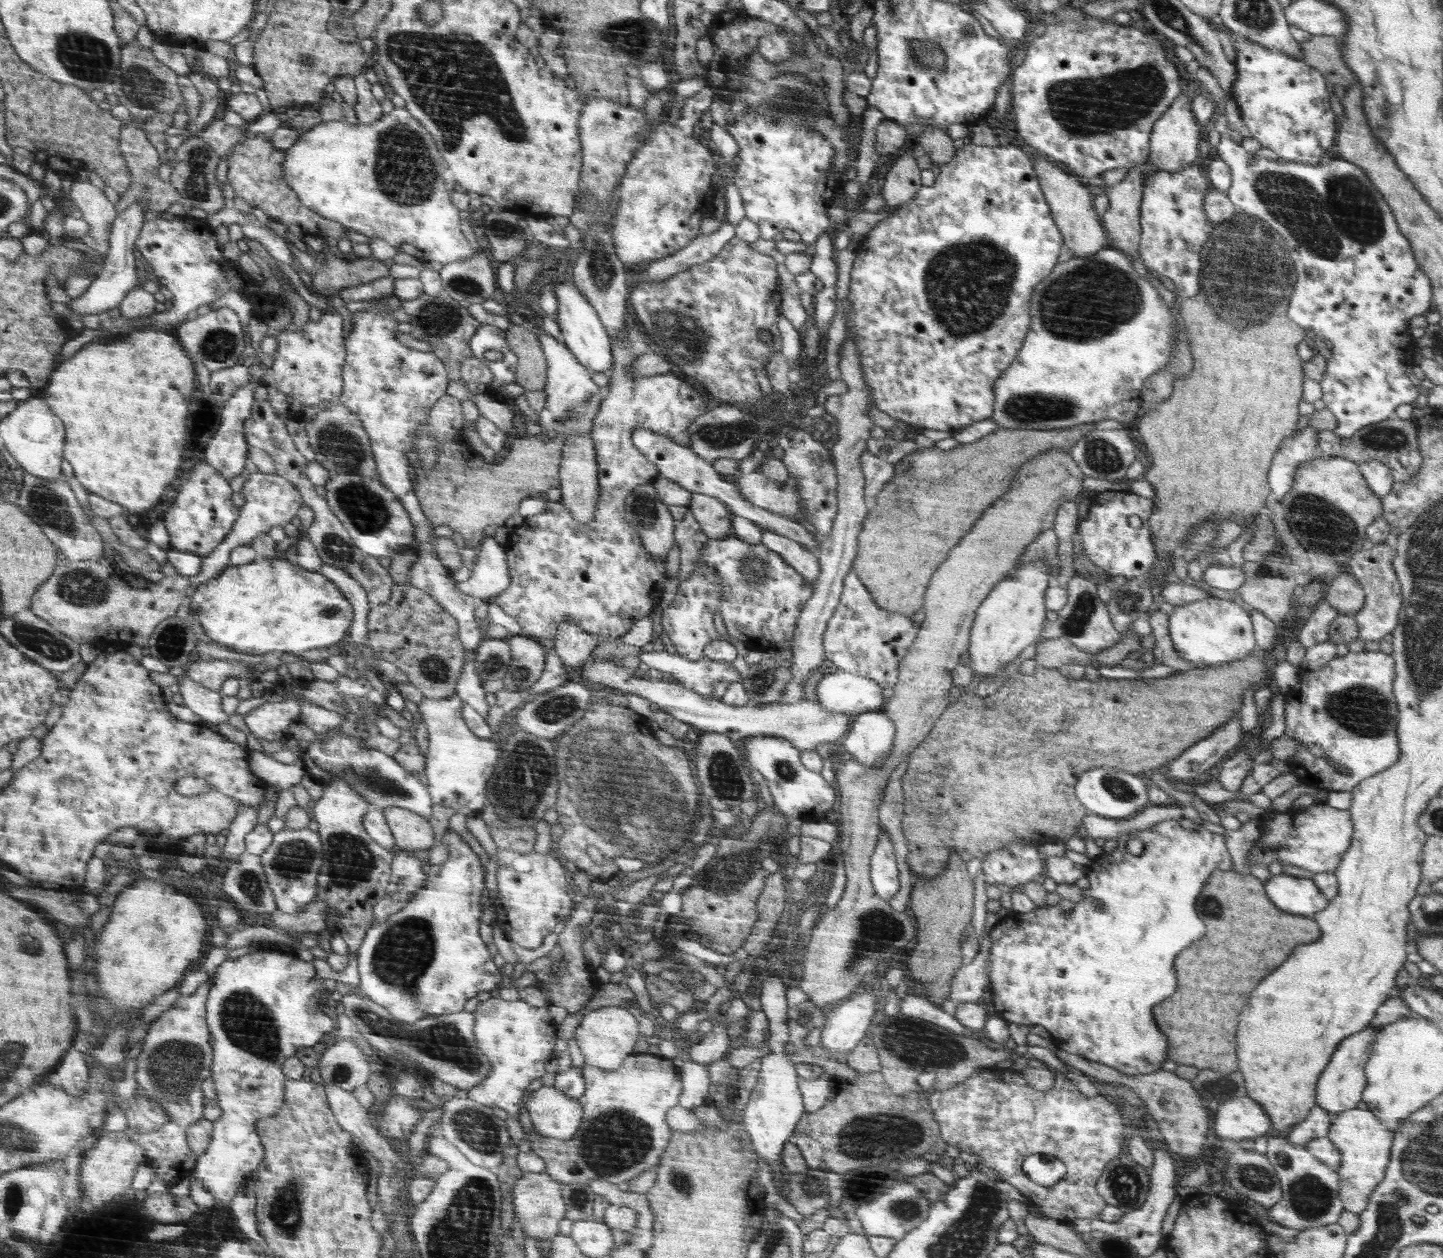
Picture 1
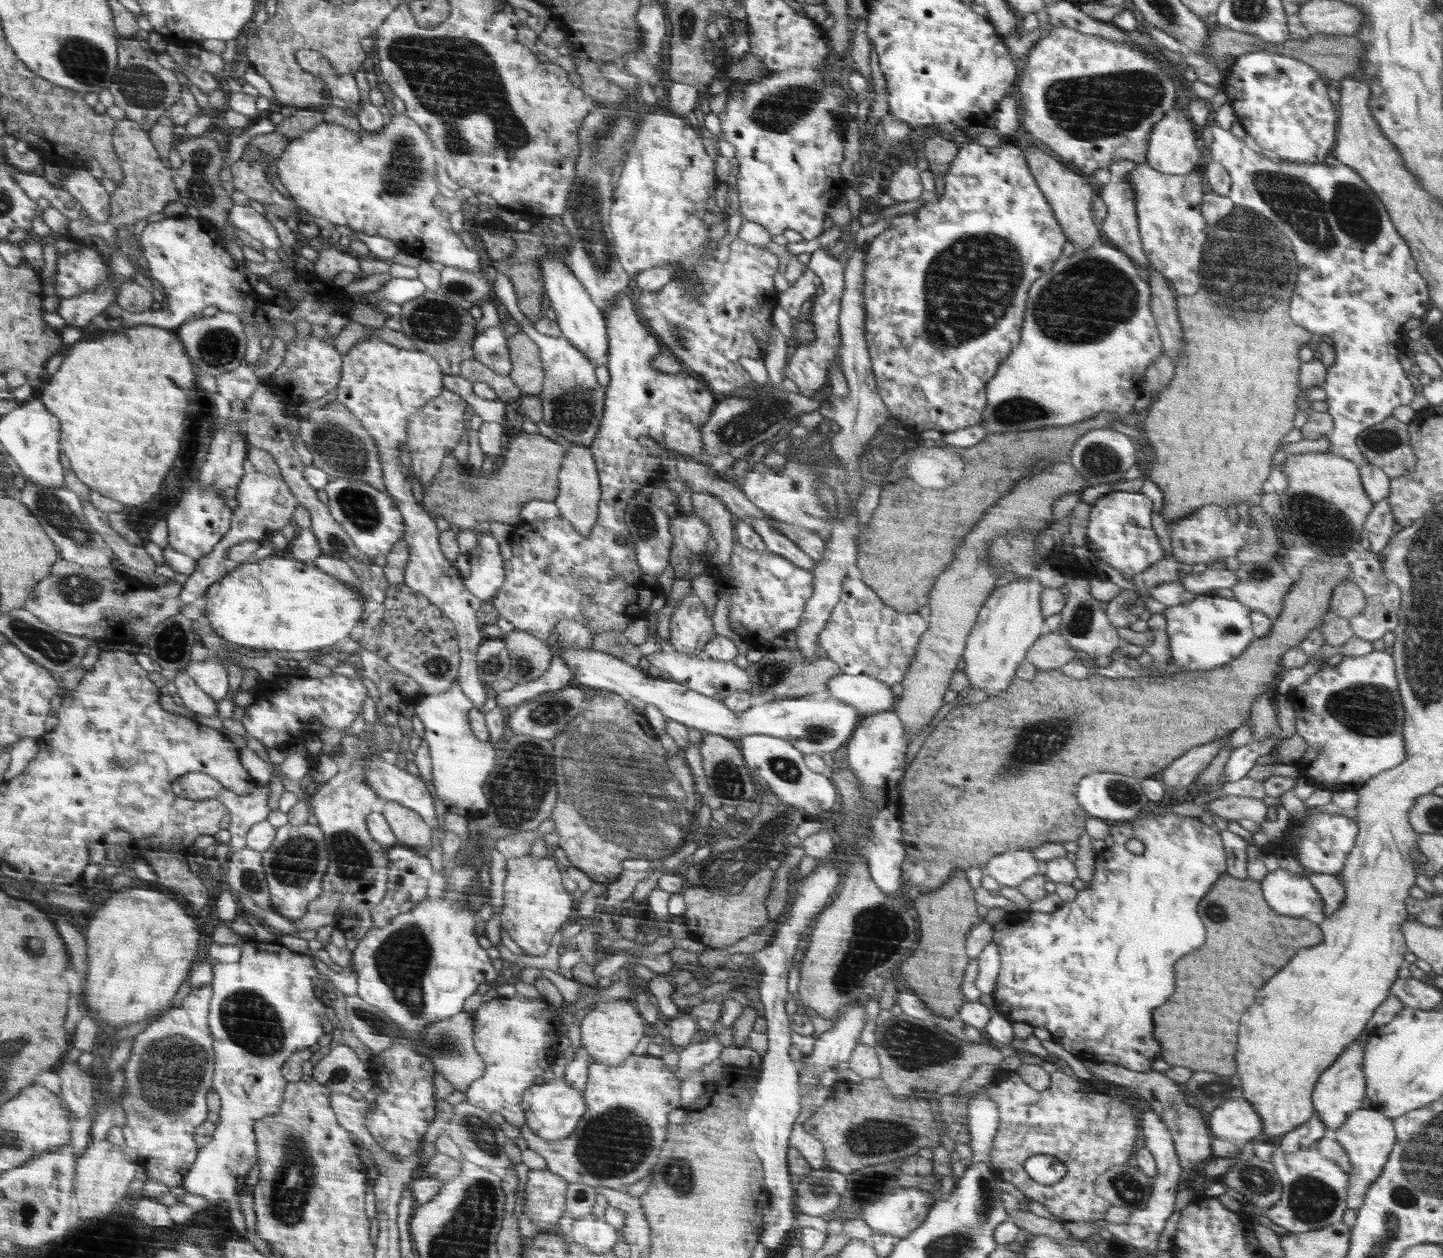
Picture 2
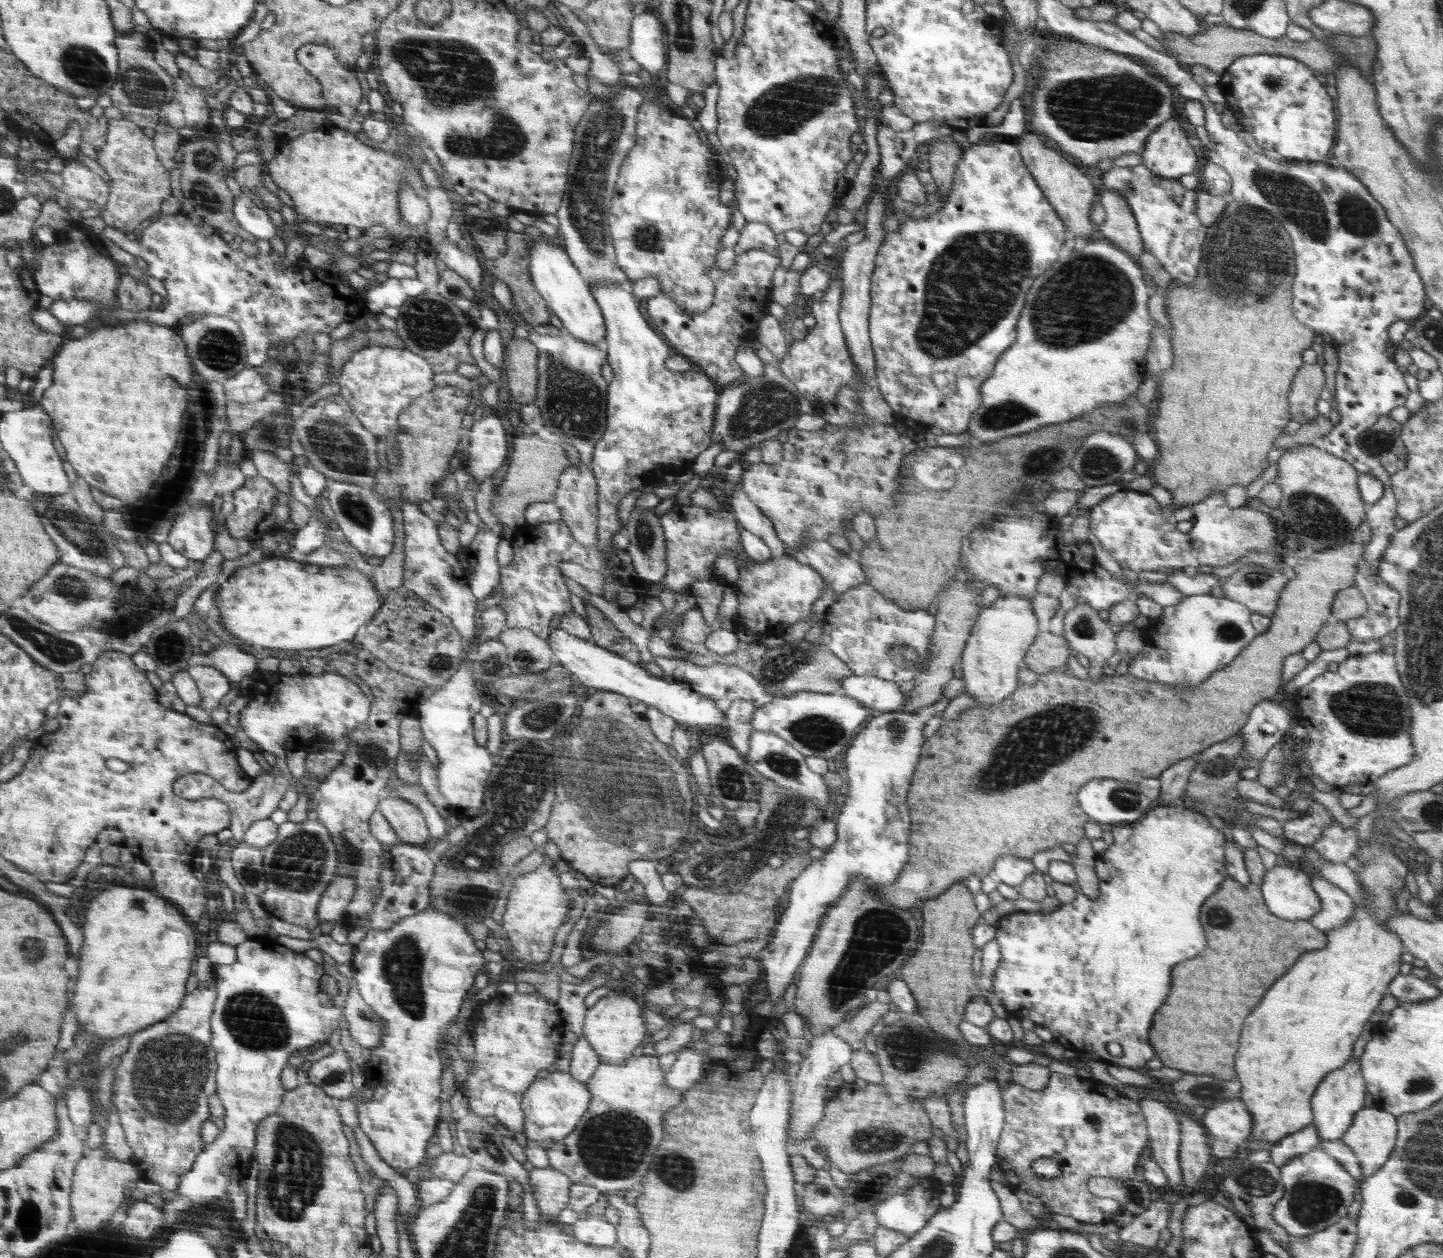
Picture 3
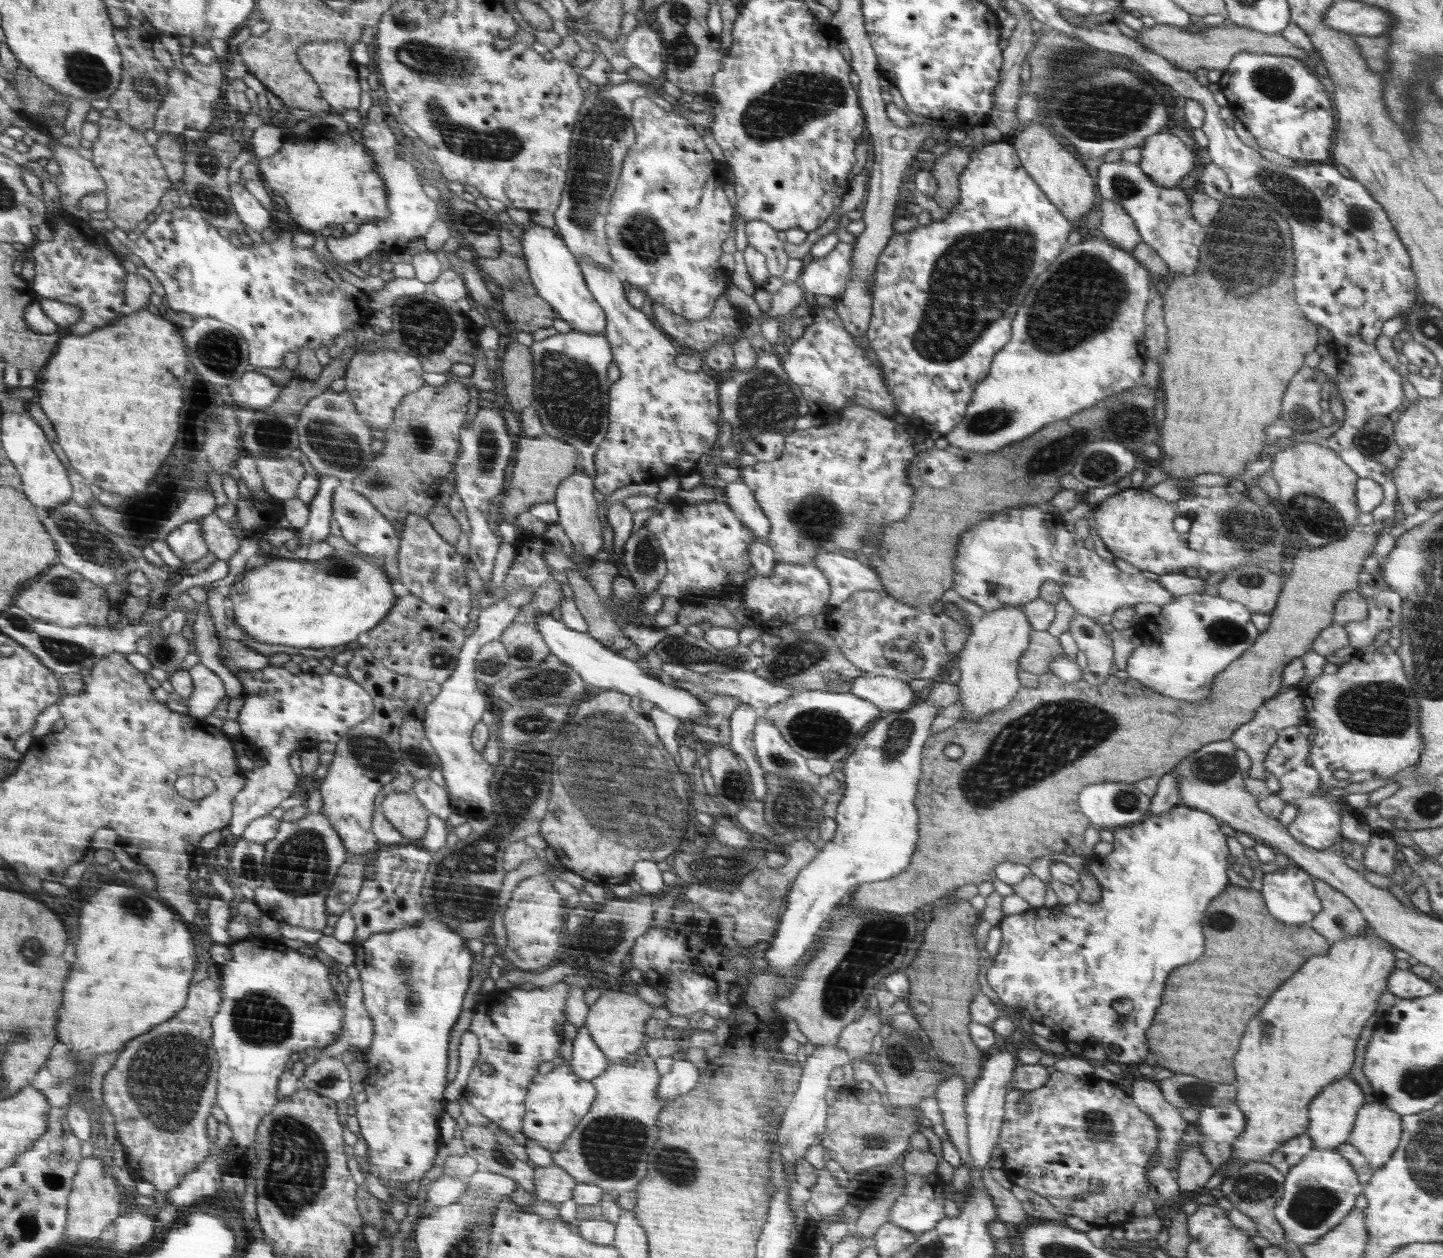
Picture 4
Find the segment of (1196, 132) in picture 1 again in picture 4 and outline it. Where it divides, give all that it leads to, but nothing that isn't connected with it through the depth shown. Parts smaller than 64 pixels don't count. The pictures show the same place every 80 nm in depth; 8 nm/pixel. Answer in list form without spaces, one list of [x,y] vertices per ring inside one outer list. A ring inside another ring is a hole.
[[[1164,130],[1146,138],[1141,147],[1139,167],[1156,185],[1172,188],[1179,186],[1184,176],[1193,174],[1194,155],[1194,150]]]

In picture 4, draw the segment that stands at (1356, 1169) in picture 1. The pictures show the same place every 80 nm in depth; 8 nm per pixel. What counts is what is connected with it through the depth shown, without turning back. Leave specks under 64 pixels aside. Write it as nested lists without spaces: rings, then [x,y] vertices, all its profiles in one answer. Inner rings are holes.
[[[1364,1103],[1347,1142],[1368,1160],[1372,1170],[1382,1168],[1399,1145],[1402,1134],[1401,1117],[1388,1105]]]

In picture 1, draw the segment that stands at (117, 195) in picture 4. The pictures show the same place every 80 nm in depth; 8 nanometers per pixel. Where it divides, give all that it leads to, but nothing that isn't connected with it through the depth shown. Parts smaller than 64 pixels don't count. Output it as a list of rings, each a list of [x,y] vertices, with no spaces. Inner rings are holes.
[[[128,122],[124,124],[122,147],[124,156],[127,157],[127,163],[130,164],[133,183],[130,191],[121,195],[121,199],[117,205],[119,215],[126,212],[131,204],[137,204],[141,198],[147,198],[149,205],[147,208],[154,210],[154,212],[161,212],[161,210],[168,210],[175,202],[182,202],[184,199],[182,193],[173,185],[173,183],[166,183],[160,178],[160,168],[163,162],[161,161],[161,154],[159,150],[153,145],[148,133],[143,126],[136,126],[134,123]]]

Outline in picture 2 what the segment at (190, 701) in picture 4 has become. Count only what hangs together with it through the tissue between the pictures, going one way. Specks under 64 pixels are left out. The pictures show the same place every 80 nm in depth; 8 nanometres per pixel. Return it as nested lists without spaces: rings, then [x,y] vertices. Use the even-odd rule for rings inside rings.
[[[210,658],[204,661],[193,661],[186,672],[190,673],[197,683],[218,702],[228,698],[228,669],[222,661]]]

